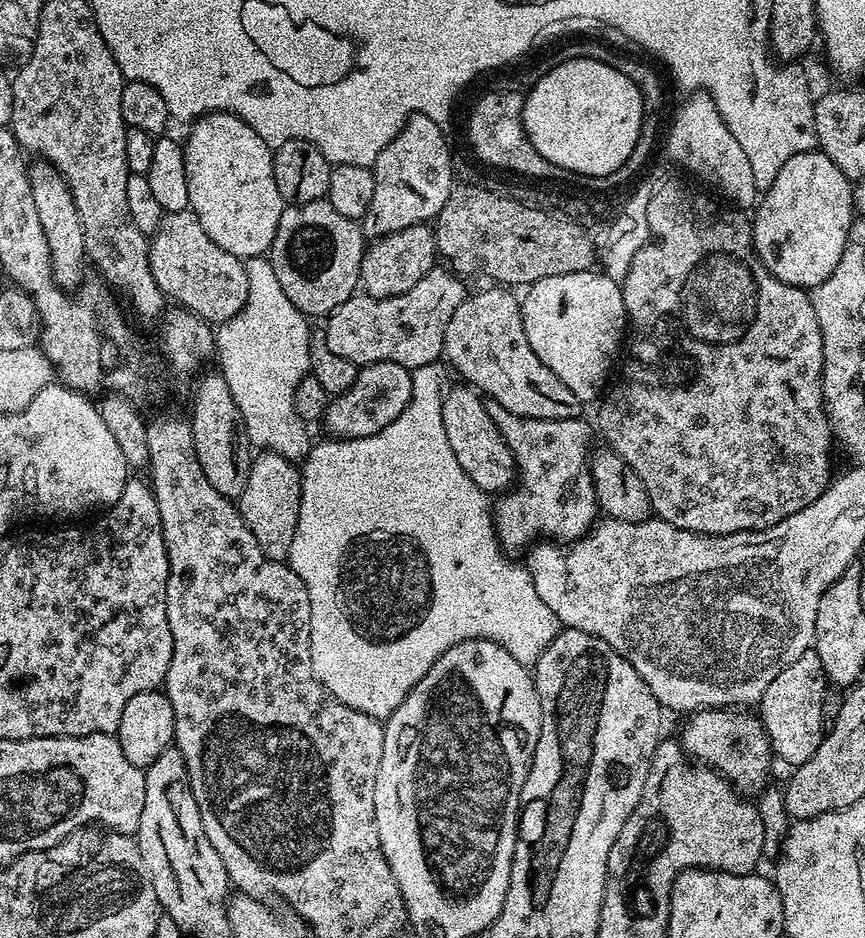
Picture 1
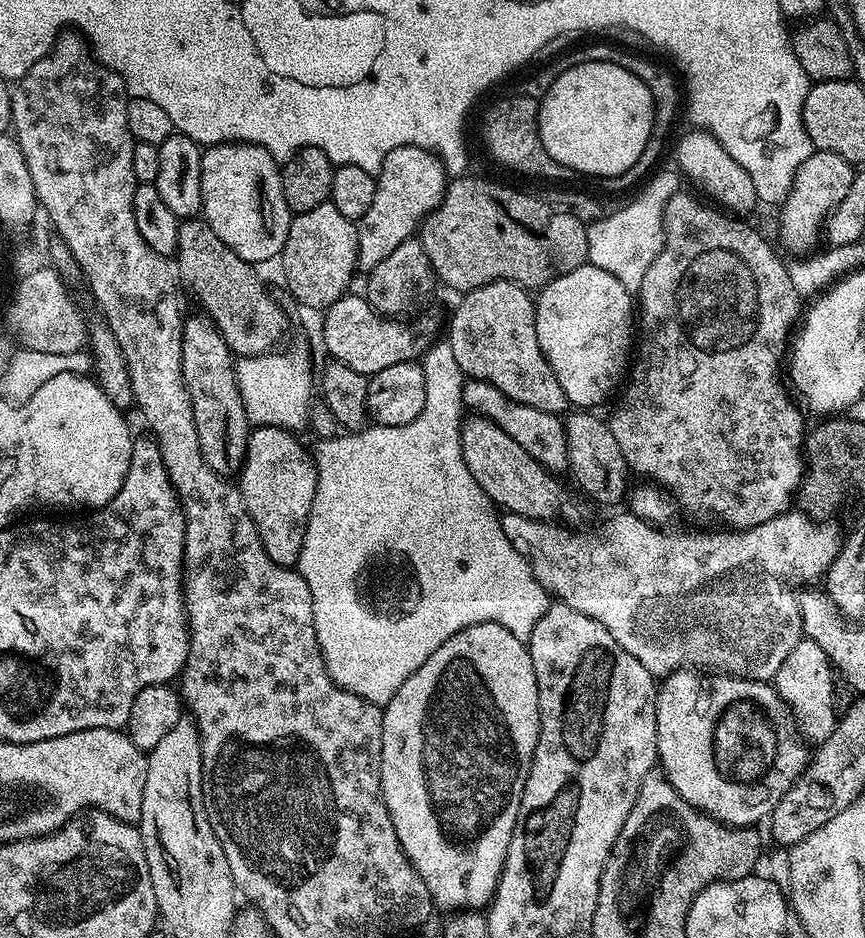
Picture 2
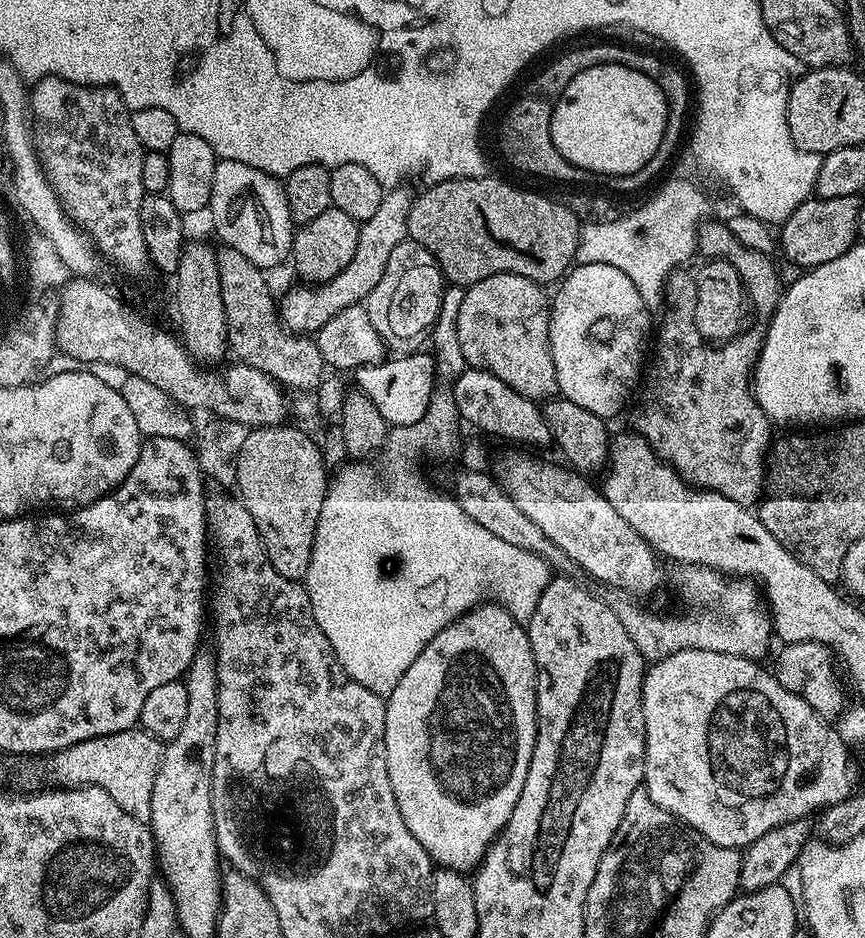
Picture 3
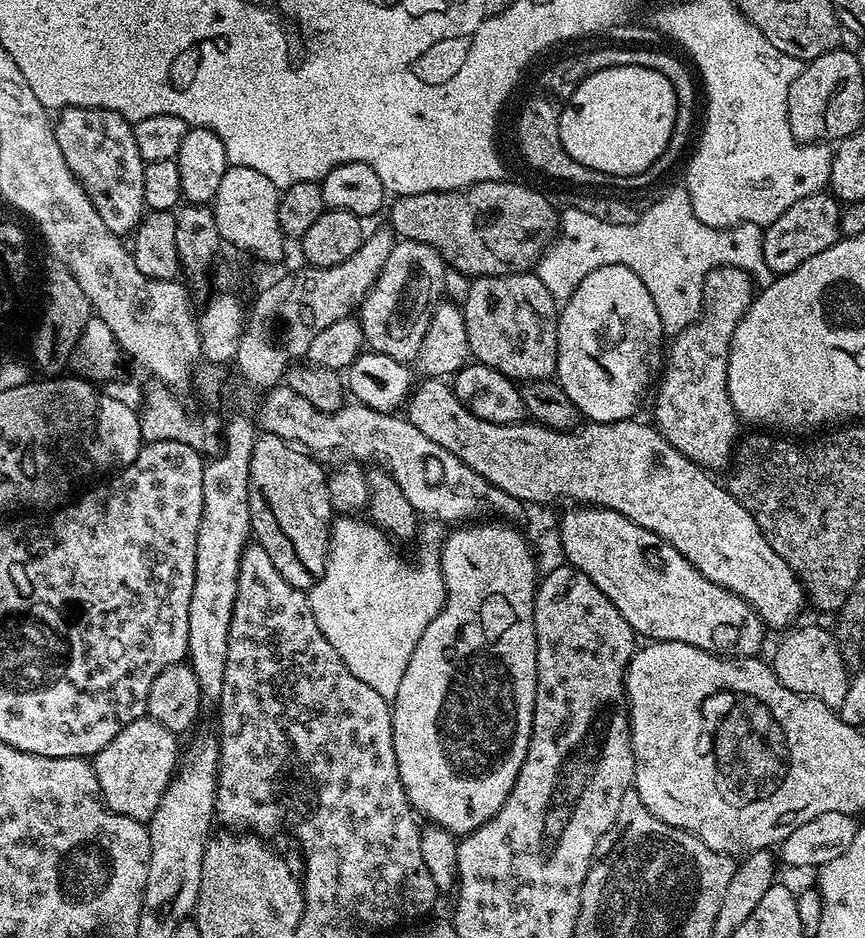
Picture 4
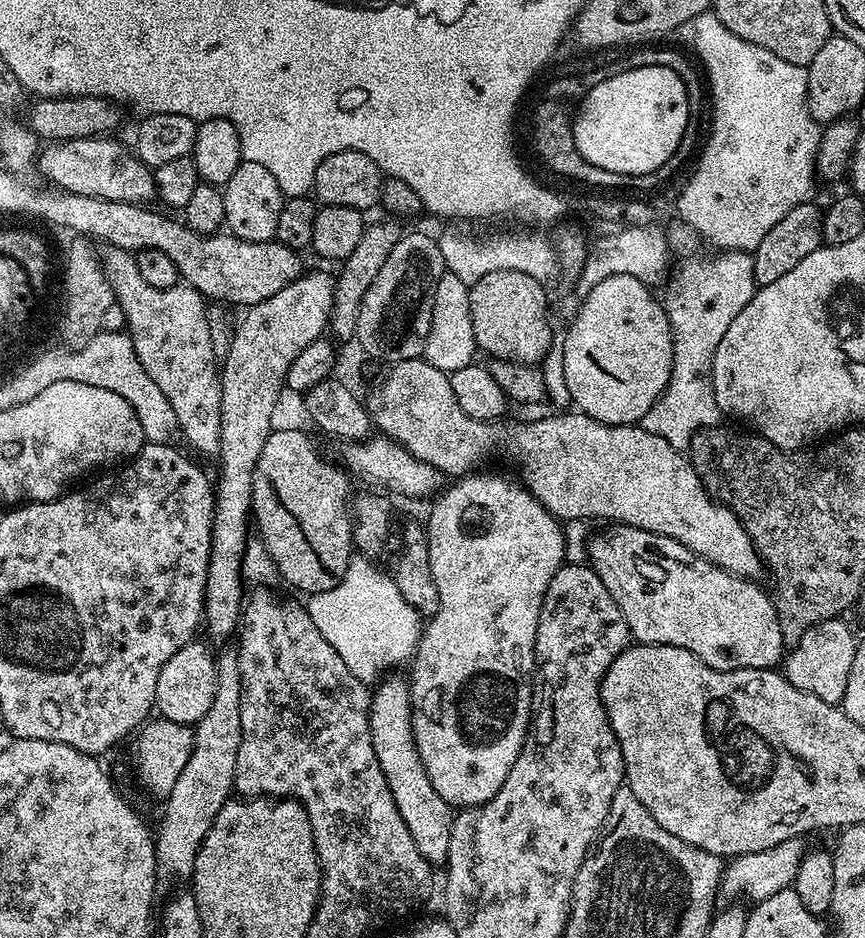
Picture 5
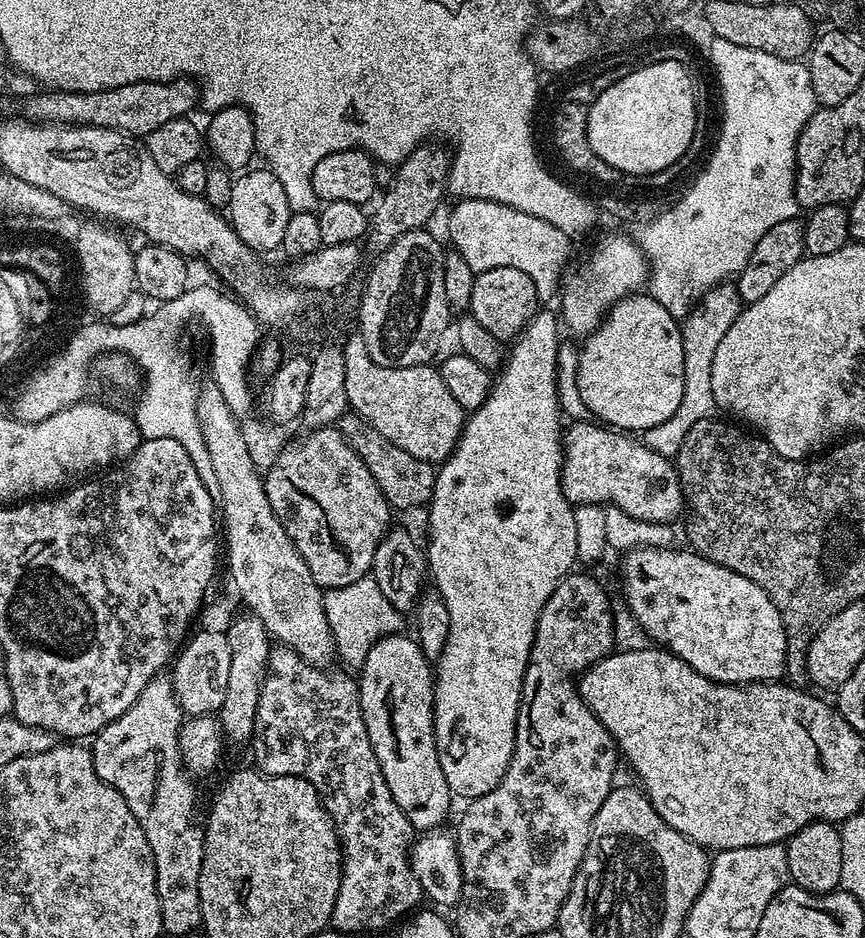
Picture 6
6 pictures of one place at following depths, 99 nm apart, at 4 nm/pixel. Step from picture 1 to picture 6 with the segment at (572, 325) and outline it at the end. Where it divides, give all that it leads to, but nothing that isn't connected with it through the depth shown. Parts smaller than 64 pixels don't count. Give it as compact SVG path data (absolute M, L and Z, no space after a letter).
M633 294L622 298L611 308L600 325L583 341L579 349L577 382L578 391L587 411L597 421L623 430L628 434L643 434L650 426L666 422L678 402L682 402L682 382L684 381L684 351L682 334L677 317L658 303L651 294Z

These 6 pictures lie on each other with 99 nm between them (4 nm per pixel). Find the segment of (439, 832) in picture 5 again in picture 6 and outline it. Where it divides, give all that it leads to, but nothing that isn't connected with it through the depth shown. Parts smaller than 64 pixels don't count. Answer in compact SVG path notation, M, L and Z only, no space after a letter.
M393 634L384 636L372 645L372 649L366 654L363 664L359 665L358 683L360 686L360 705L362 706L362 718L366 722L366 734L370 734L370 746L374 746L374 754L378 758L378 766L382 766L382 774L386 778L386 786L390 786L390 794L394 794L394 802L402 814L412 824L413 829L421 833L430 832L441 827L440 824L448 816L452 808L454 797L450 786L446 782L446 774L442 774L442 762L438 762L438 750L436 749L436 735L434 734L434 714L432 713L432 690L434 687L434 668L428 659L422 654L419 644L411 635Z

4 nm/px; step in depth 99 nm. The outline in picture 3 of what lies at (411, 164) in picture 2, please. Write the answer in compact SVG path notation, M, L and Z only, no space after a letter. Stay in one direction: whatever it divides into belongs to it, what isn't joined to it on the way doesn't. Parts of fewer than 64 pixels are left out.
M401 186L385 191L382 206L378 206L371 218L360 224L358 250L354 250L354 258L350 258L342 274L321 284L297 283L297 288L292 288L284 297L279 297L280 323L288 331L315 334L322 326L326 326L326 322L330 322L330 318L334 318L334 314L342 314L342 310L367 301L370 290L378 286L378 281L386 270L386 261L390 258L390 253L396 249L398 242L409 239L407 219L414 196L406 189L407 187Z

